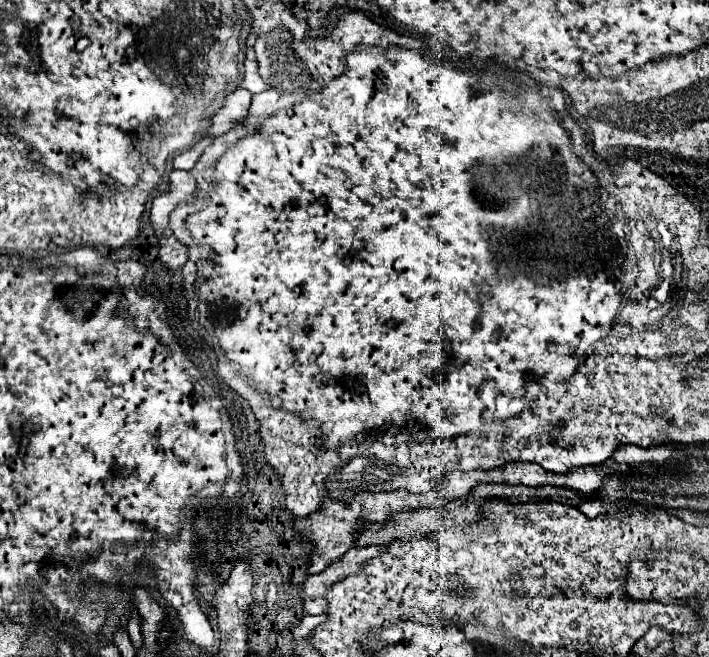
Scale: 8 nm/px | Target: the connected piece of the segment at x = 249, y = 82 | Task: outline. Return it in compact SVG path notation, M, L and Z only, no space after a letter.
M245 60L245 74L243 80L239 82L239 88L249 90L251 94L263 92L267 88L267 84L261 80L261 76L257 76L257 60Z

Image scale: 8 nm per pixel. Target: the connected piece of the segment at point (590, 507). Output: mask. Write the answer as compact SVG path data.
M591 500L591 502L583 502L583 504L579 506L579 510L583 510L583 514L585 514L585 516L589 516L589 518L595 518L595 516L603 514L603 512L605 512L609 506L611 506L611 502Z

